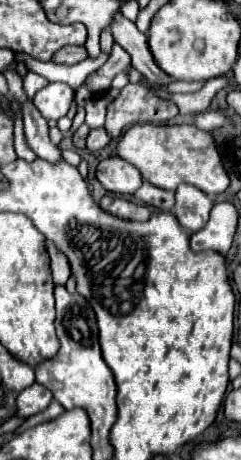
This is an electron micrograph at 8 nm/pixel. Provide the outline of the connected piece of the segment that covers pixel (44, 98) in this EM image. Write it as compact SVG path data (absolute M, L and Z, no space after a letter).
M51 82L33 96L33 104L39 108L45 120L59 120L67 114L73 94L75 92L67 84Z

